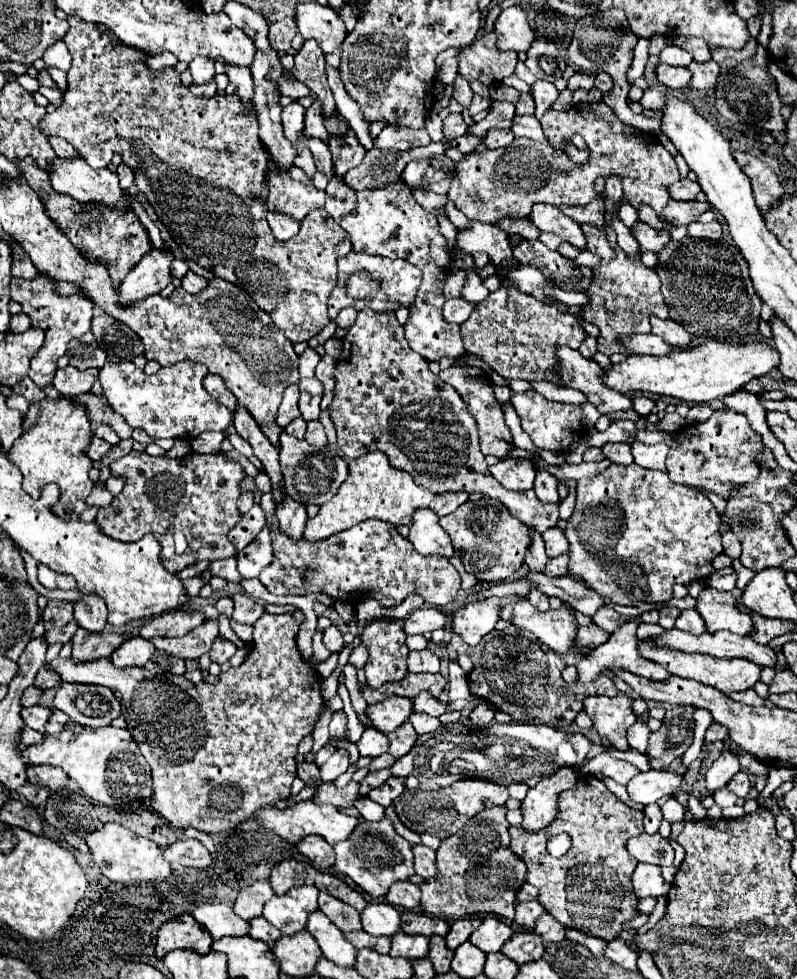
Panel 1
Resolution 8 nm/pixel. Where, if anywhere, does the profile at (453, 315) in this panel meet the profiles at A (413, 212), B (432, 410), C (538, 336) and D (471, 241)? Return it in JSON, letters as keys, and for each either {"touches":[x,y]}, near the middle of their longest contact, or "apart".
{"A":{"touches":[445,319]},"B":"apart","C":{"touches":[469,315]},"D":"apart"}

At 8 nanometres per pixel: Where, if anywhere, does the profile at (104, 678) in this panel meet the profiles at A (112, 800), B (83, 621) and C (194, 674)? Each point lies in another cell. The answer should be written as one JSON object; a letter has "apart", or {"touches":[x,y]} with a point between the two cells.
{"A":{"touches":[143,758]},"B":"apart","C":{"touches":[191,681]}}

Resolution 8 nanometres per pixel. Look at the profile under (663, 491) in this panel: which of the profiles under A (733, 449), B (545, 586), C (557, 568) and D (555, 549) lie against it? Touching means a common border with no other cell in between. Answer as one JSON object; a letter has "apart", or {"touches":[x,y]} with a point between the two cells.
{"A":{"touches":[678,483]},"B":{"touches":[596,591]},"C":{"touches":[567,564]},"D":{"touches":[567,542]}}

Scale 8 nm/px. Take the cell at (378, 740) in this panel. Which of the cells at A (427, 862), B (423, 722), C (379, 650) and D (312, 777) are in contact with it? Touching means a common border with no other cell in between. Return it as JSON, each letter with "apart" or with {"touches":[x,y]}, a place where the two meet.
{"A":"apart","B":"apart","C":"apart","D":"apart"}

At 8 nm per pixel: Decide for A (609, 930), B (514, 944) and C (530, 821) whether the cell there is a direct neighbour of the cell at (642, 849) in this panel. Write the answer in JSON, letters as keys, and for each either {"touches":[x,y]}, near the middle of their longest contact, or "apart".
{"A":{"touches":[627,847]},"B":"apart","C":"apart"}

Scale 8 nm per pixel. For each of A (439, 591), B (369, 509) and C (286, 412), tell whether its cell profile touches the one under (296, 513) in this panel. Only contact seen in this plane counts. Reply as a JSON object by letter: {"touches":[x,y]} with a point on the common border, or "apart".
{"A":{"touches":[288,535]},"B":{"touches":[304,527]},"C":"apart"}

